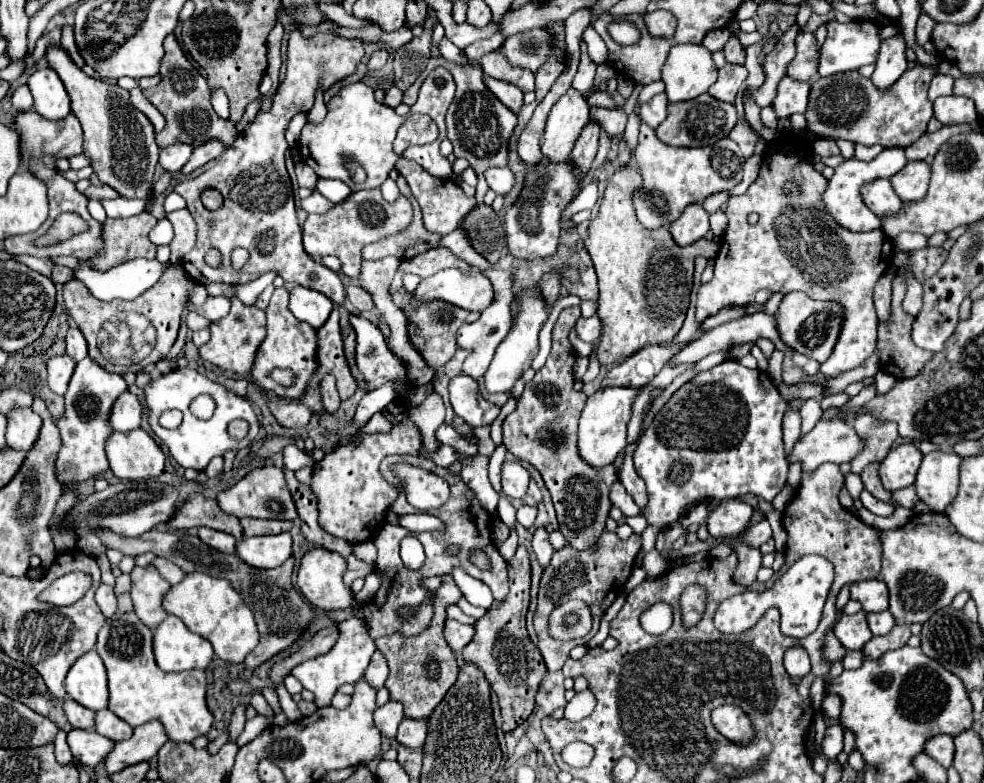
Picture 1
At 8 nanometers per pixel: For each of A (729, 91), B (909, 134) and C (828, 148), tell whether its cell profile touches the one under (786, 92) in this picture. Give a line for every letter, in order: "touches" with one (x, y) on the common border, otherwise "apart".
A: apart
B: touches (808, 99)
C: apart

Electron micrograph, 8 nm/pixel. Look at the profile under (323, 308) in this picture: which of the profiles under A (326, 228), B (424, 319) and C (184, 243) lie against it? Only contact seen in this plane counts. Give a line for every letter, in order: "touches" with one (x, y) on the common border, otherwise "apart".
A: apart
B: apart
C: apart

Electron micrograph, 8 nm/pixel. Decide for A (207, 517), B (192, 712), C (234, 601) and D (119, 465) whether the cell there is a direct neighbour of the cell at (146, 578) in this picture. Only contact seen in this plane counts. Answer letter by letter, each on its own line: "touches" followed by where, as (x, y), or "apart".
A: apart
B: touches (141, 621)
C: touches (161, 601)
D: apart

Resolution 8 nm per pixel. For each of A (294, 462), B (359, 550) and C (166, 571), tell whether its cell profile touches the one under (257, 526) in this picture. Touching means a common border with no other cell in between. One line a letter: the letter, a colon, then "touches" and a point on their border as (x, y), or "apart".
A: apart
B: apart
C: apart

